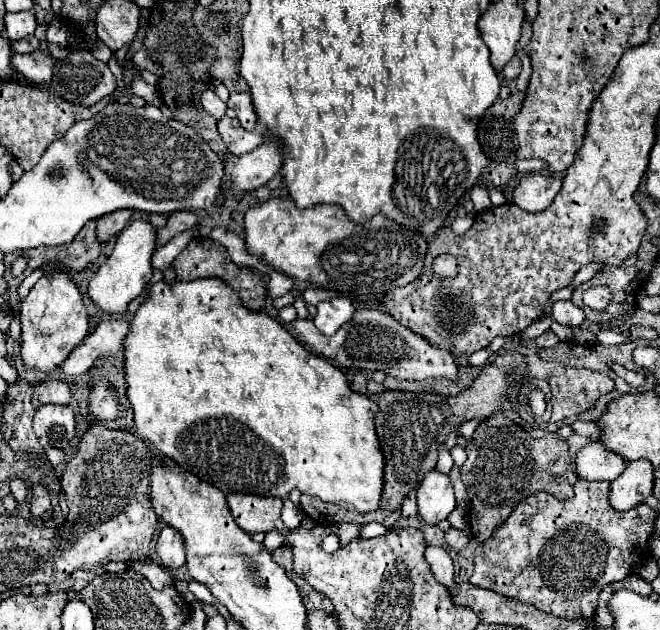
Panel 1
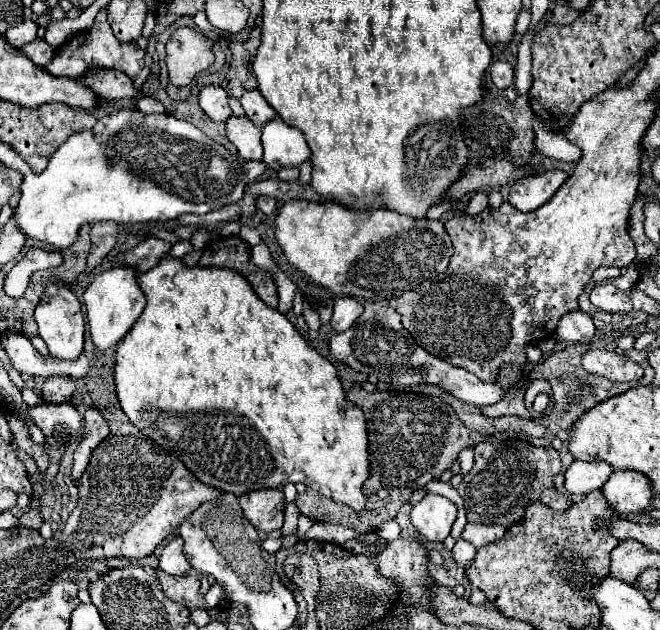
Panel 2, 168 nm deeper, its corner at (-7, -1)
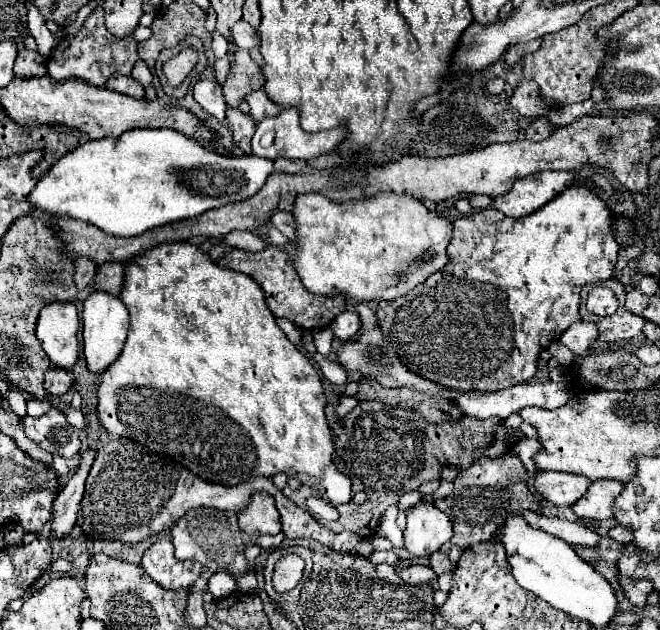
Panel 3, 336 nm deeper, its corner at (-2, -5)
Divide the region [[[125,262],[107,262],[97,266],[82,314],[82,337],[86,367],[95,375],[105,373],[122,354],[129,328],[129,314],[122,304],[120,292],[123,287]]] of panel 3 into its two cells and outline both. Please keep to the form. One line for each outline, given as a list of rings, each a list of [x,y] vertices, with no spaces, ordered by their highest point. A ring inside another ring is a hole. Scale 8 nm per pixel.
[[[107,262],[97,266],[90,291],[105,291],[109,295],[120,296],[123,287],[125,262]]]
[[[89,291],[82,314],[82,337],[86,367],[95,375],[105,373],[122,354],[129,328],[129,314],[119,296],[109,295],[105,291]]]

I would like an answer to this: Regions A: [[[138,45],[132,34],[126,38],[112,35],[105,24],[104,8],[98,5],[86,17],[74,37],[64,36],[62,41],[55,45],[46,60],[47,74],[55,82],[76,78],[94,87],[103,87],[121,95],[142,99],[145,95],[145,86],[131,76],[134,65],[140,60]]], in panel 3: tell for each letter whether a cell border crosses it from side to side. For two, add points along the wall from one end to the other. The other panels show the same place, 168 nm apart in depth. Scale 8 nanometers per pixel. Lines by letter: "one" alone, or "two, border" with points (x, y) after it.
A: two, border (130, 76), (115, 73), (105, 83), (105, 87)

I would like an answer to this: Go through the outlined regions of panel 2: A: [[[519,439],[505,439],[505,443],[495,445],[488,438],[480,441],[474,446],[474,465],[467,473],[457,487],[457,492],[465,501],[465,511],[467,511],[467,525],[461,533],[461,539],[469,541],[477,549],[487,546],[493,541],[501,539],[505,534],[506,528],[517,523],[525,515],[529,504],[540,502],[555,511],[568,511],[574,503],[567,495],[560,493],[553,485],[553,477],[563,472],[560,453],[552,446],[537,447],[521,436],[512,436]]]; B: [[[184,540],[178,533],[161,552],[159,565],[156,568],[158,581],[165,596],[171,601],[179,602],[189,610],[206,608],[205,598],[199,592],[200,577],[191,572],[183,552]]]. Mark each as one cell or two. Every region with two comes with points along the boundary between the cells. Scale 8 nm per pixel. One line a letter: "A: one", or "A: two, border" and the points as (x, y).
A: two, border (468, 522), (499, 524), (505, 528)
B: two, border (157, 568), (165, 573), (174, 575), (191, 572)

